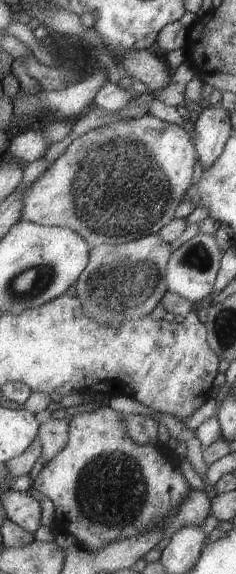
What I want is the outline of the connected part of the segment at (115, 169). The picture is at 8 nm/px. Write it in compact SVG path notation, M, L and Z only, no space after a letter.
M150 113L138 119L122 119L90 130L81 138L74 140L68 145L65 153L60 155L53 165L31 187L28 187L23 194L25 205L21 219L47 227L64 227L73 230L82 236L91 248L99 247L100 245L127 243L131 240L157 233L163 226L166 226L166 224L175 218L174 212L176 212L176 208L187 198L187 190L193 184L194 178L198 178L198 169L197 152L193 143L193 136L184 127L160 120Z

